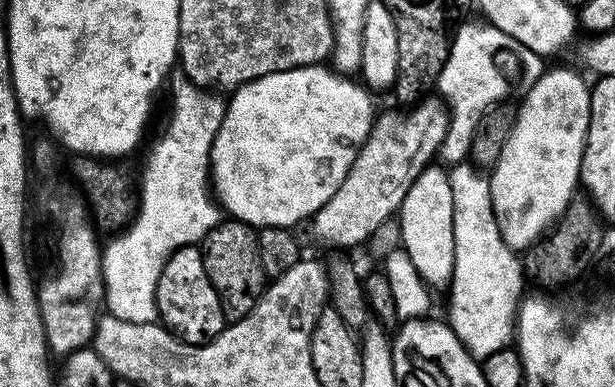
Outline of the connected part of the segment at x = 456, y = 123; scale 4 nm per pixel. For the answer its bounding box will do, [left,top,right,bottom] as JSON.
[436,23,507,165]

